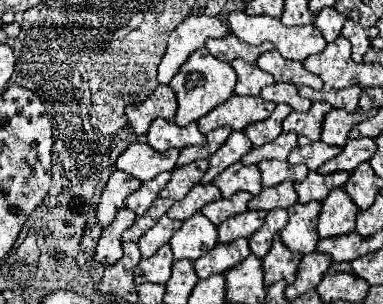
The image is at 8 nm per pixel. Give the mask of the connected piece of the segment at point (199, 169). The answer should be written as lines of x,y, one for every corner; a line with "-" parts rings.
195,160
183,168
175,168
171,180
167,182
167,186
159,192
161,198
173,198
173,200
181,200
207,172
209,162
207,160

